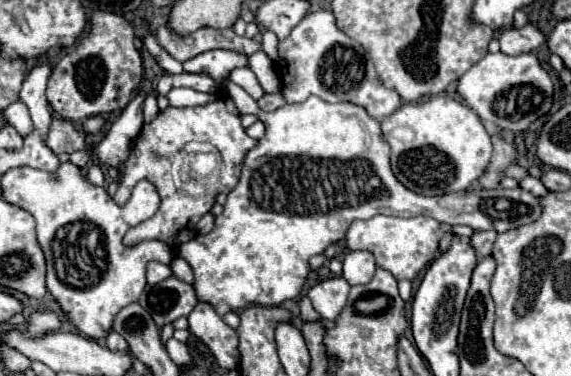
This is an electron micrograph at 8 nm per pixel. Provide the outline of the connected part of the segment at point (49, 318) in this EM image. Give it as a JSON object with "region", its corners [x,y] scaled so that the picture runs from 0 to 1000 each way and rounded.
{"region":[[[60,830],[49,851],[49,872],[42,878],[49,894],[74,894],[81,883],[98,883],[105,872],[105,851],[95,830]]]}

